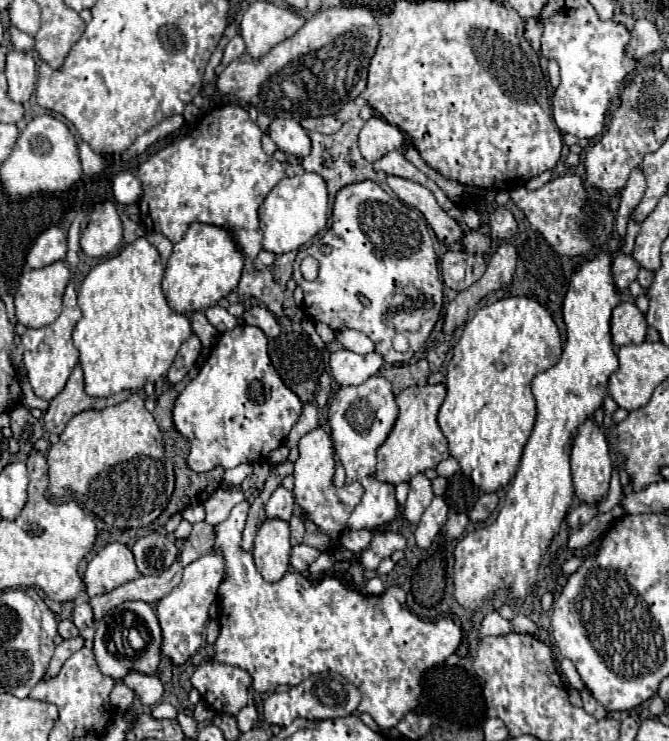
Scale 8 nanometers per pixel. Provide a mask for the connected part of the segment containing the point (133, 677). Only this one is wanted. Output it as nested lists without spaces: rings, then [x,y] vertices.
[[[131,671],[121,681],[141,697],[143,705],[159,703],[161,695],[163,695],[163,685],[161,685],[159,677],[145,675],[145,673],[139,673],[139,671]]]

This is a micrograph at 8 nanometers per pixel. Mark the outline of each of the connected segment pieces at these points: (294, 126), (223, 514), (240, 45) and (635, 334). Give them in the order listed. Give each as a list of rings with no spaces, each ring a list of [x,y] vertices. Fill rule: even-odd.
[[[273,119],[269,125],[269,137],[287,155],[305,157],[311,151],[309,135],[295,119]]]
[[[217,489],[217,491],[203,503],[203,507],[205,507],[205,523],[209,523],[209,525],[213,525],[213,527],[219,525],[219,523],[223,523],[223,521],[229,517],[231,509],[233,509],[237,503],[241,503],[241,501],[245,501],[245,495],[243,495],[241,489],[229,489],[229,491]]]
[[[235,35],[229,45],[225,47],[225,55],[223,55],[223,65],[229,65],[231,61],[235,61],[237,57],[241,57],[245,53],[245,43],[241,35]]]
[[[623,301],[619,303],[615,309],[613,309],[613,315],[611,315],[611,337],[613,337],[613,345],[615,347],[623,347],[623,345],[639,345],[645,341],[645,329],[647,329],[647,323],[645,323],[645,315],[635,307],[635,303],[629,303],[629,301]]]

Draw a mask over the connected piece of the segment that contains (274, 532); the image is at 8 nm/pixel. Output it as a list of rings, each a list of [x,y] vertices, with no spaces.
[[[265,519],[257,531],[253,557],[265,581],[279,581],[289,569],[289,523],[279,519]]]

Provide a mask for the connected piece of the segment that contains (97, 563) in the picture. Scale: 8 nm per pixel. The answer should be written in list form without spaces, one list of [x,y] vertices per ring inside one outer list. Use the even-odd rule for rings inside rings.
[[[109,543],[89,561],[85,569],[85,593],[89,597],[103,595],[137,577],[141,577],[141,573],[135,567],[129,547],[121,543]]]

